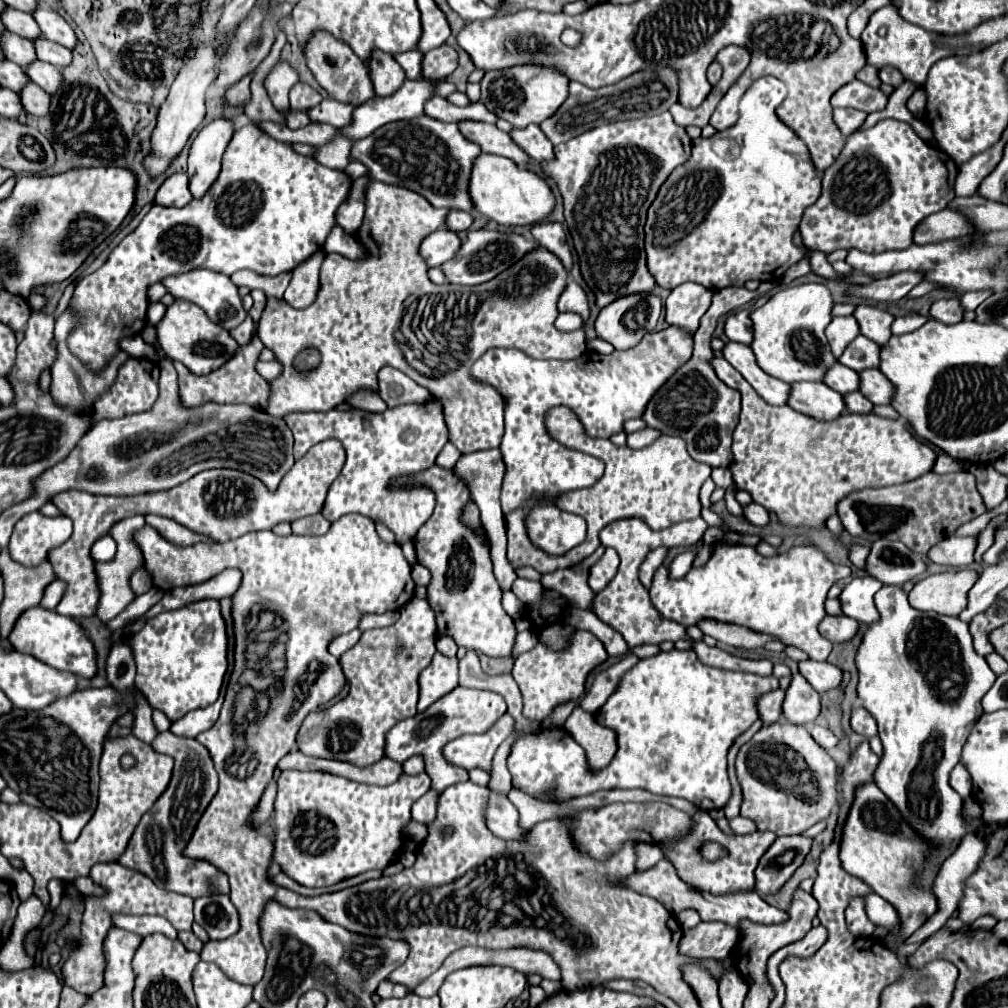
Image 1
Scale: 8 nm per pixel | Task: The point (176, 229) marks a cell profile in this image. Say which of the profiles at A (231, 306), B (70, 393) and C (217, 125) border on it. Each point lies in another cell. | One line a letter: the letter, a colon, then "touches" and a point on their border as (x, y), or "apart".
A: touches (197, 268)
B: touches (77, 356)
C: touches (220, 166)

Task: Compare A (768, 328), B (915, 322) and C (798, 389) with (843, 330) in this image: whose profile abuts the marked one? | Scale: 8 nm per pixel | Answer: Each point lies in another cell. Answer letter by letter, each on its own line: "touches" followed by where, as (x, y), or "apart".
A: touches (828, 341)
B: apart
C: apart

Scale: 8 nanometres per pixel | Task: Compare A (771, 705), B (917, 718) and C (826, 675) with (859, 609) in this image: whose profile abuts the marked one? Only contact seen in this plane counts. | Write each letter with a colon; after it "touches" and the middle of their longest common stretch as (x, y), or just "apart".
A: apart
B: touches (876, 606)
C: apart

